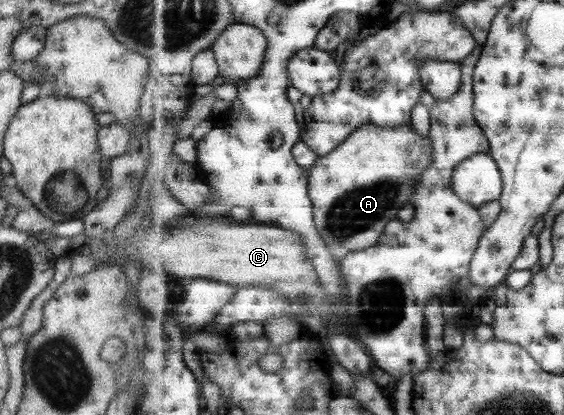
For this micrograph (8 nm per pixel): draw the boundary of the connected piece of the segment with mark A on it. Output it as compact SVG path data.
M363 125L332 153L319 156L316 165L310 169L309 194L315 207L315 223L330 251L341 247L346 247L349 252L374 247L386 226L392 220L399 219L399 211L413 203L415 187L423 173L434 163L433 153L433 139L429 135L419 134L412 125Z

